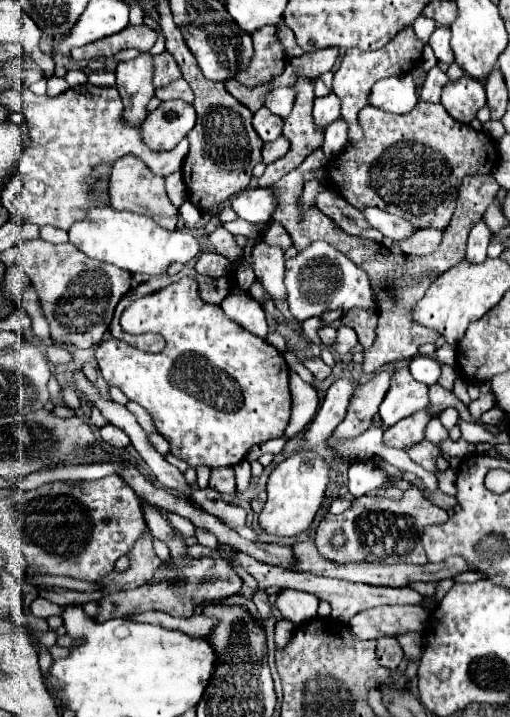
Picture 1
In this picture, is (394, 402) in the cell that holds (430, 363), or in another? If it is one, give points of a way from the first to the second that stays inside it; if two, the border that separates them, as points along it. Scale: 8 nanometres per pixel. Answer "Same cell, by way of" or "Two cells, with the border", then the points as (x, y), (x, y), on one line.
Two cells, with the border (409, 366), (410, 372), (412, 373), (414, 380), (422, 382), (423, 385), (428, 385), (429, 387)

